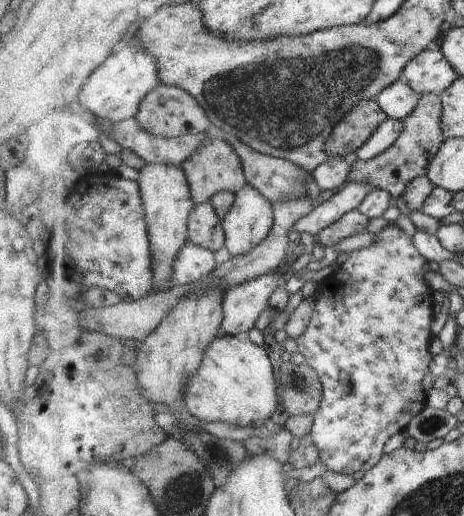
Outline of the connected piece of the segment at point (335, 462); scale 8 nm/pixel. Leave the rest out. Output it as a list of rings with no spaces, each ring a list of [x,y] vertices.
[[[394,222],[390,223],[388,228],[383,229],[379,234],[377,234],[377,242],[375,246],[369,247],[368,249],[356,250],[353,252],[350,257],[341,265],[340,271],[336,271],[332,275],[328,276],[323,280],[321,286],[319,287],[319,291],[316,293],[316,309],[315,313],[308,325],[308,329],[296,340],[298,343],[298,350],[306,357],[307,362],[304,364],[298,364],[296,362],[284,362],[281,365],[281,378],[280,378],[280,393],[282,399],[282,405],[284,405],[290,415],[312,415],[315,416],[314,424],[312,426],[312,441],[314,445],[320,450],[321,461],[324,462],[330,470],[336,471],[338,473],[348,473],[350,475],[360,476],[369,472],[371,469],[374,469],[376,465],[383,460],[383,457],[386,456],[386,445],[388,445],[388,441],[394,437],[394,435],[398,435],[398,433],[402,433],[405,429],[408,429],[409,425],[412,423],[412,420],[415,419],[416,416],[419,416],[427,408],[427,403],[429,401],[428,390],[424,387],[424,379],[426,379],[426,375],[430,373],[430,365],[432,365],[432,361],[434,361],[434,355],[431,352],[431,341],[434,338],[434,331],[432,331],[432,325],[434,325],[435,318],[435,305],[437,303],[435,299],[435,291],[430,288],[428,285],[428,281],[426,281],[426,263],[429,261],[424,257],[424,254],[419,250],[419,247],[415,244],[413,237],[410,235],[406,235],[400,227]]]

